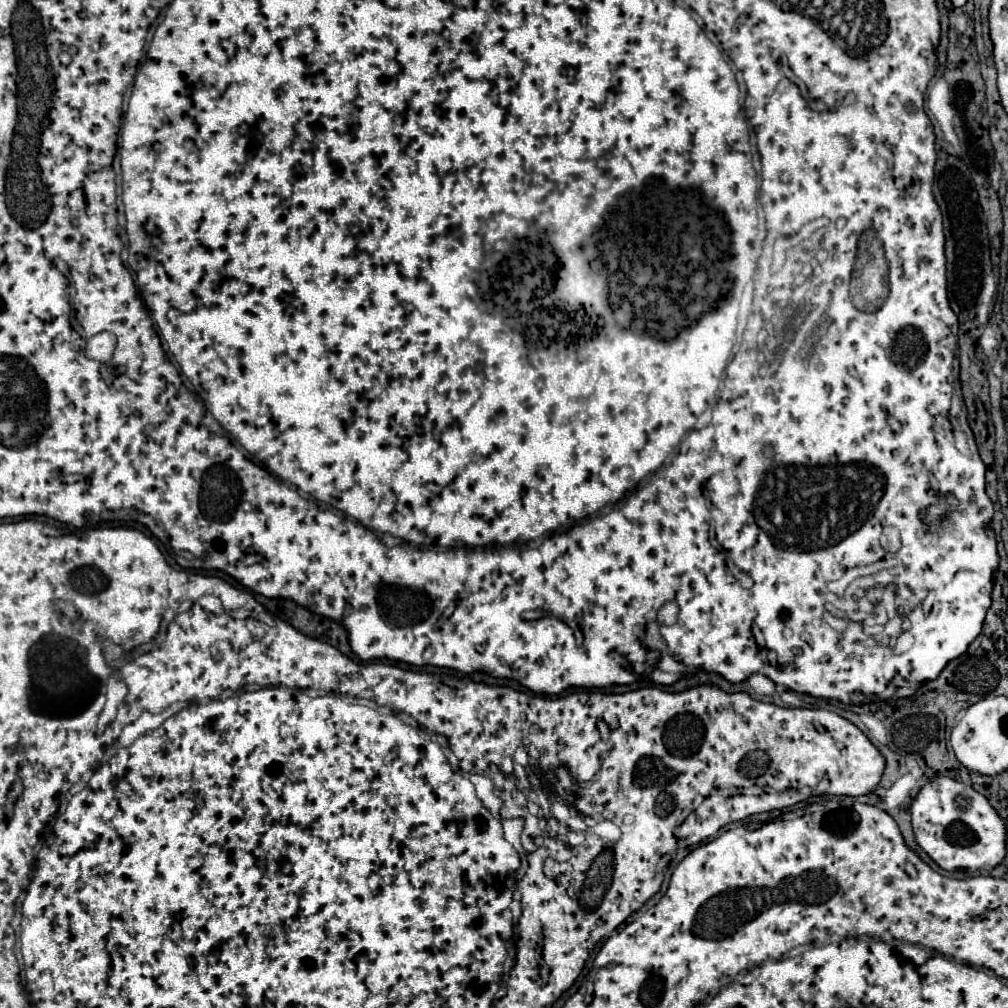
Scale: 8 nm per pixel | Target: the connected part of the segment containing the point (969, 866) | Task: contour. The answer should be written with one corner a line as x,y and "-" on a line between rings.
947,776
931,778
923,784
909,810
917,844
943,870
975,872
985,866
995,868
1005,858
1005,822
987,798
971,786

